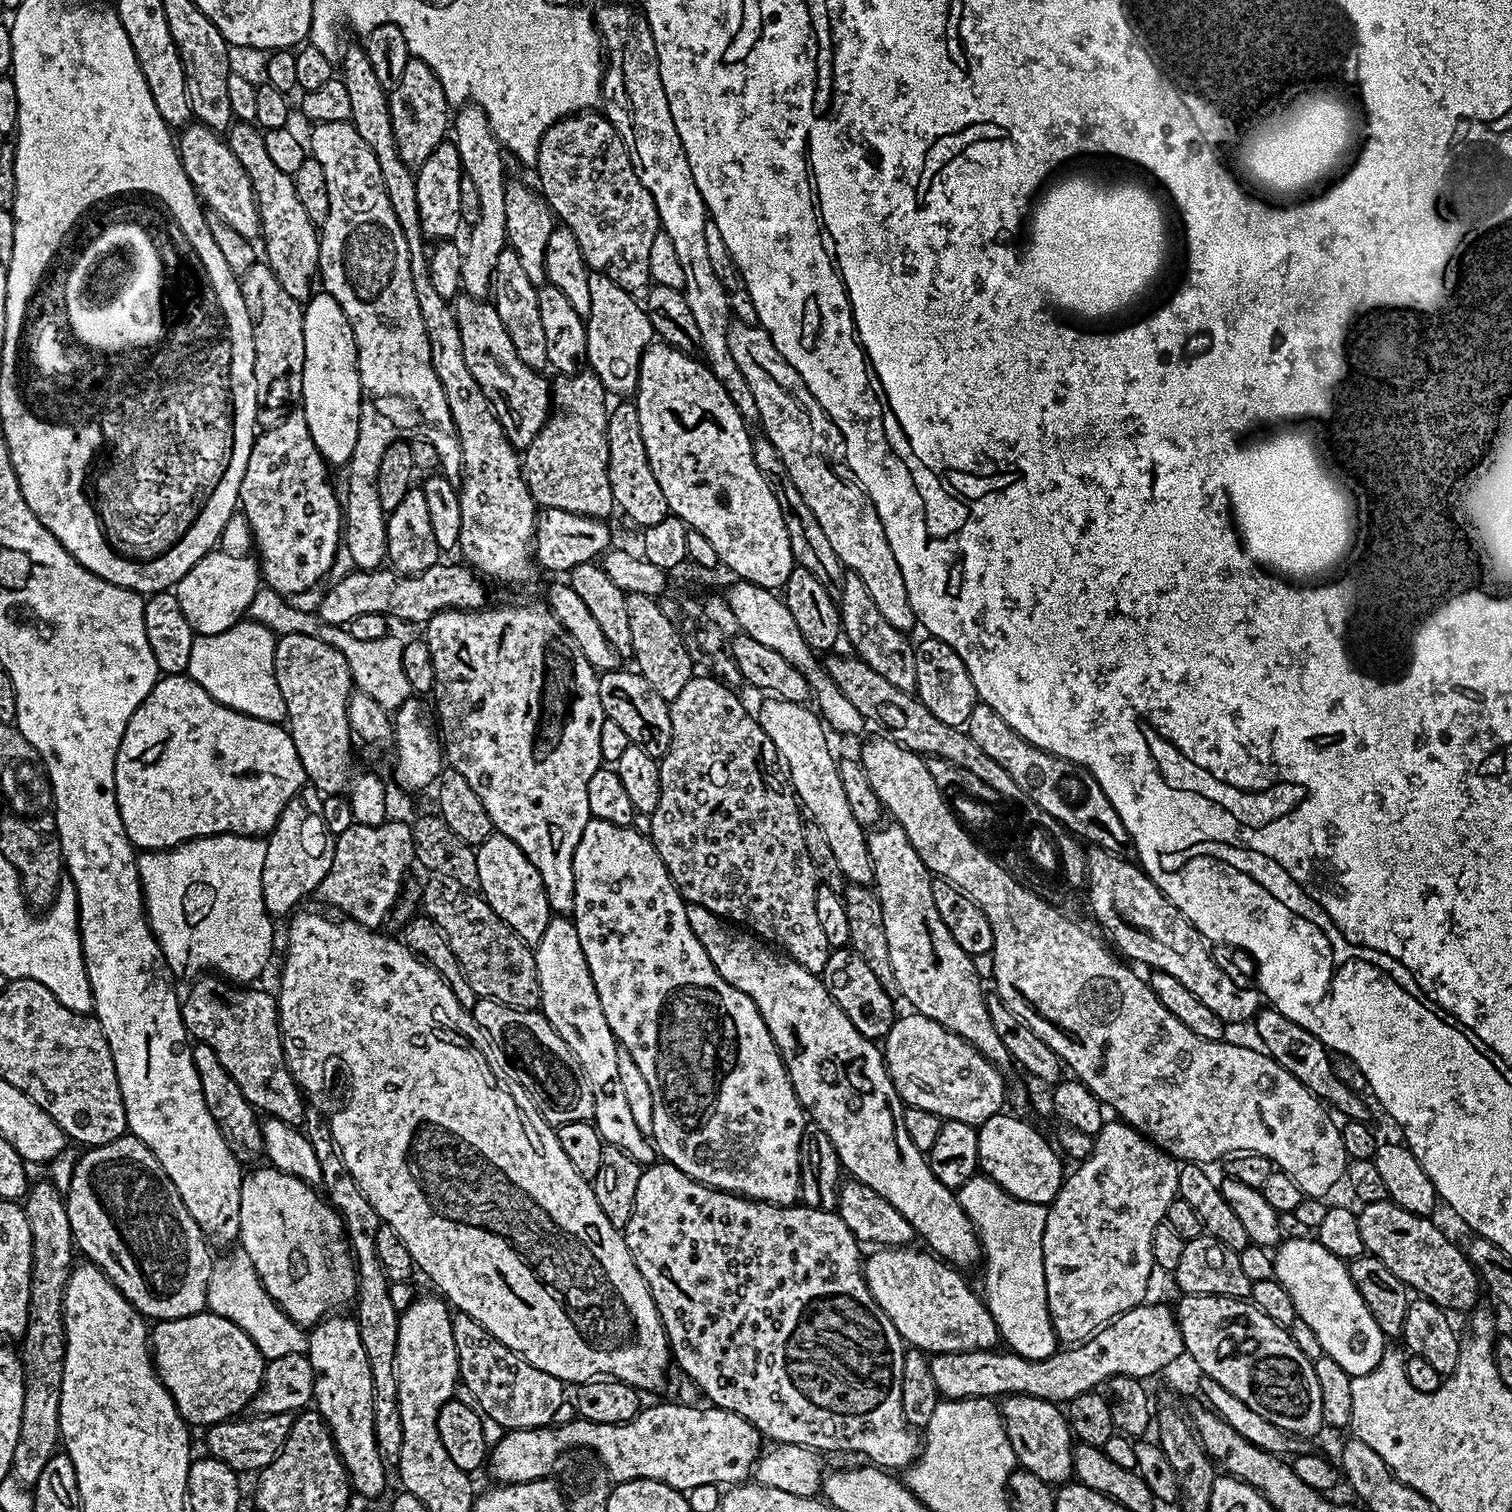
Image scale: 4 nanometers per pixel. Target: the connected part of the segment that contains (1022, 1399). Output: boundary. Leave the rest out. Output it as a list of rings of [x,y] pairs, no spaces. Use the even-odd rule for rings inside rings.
[[[1005,1396],[999,1405],[1000,1415],[1004,1417],[1006,1438],[1010,1438],[1017,1465],[1023,1471],[1038,1474],[1042,1482],[1063,1486],[1074,1476],[1074,1437],[1071,1428],[1068,1427],[1067,1415],[1056,1408],[1059,1407],[1053,1401],[1033,1396]]]

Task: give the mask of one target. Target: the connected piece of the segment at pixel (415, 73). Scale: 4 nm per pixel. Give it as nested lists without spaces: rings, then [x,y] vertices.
[[[415,58],[408,59],[406,67],[402,69],[402,78],[398,78],[398,82],[388,92],[388,109],[398,158],[402,158],[402,162],[410,169],[420,168],[422,162],[426,162],[426,158],[430,158],[430,154],[434,154],[434,150],[439,144],[445,143],[450,132],[450,105],[442,90],[442,82],[438,82],[438,74],[434,74],[434,70],[430,70],[430,66],[426,66],[426,62]]]

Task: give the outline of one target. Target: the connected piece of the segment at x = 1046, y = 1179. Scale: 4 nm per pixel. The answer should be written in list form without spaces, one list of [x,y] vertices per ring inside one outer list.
[[[1002,1110],[997,1116],[986,1118],[976,1129],[978,1134],[979,1171],[989,1180],[1022,1202],[1049,1205],[1066,1177],[1065,1161],[1061,1153],[1032,1124],[1019,1120],[1016,1116],[1007,1116]]]

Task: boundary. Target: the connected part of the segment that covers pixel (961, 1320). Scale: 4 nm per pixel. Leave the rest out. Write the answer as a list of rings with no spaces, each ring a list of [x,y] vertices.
[[[916,1246],[902,1248],[877,1247],[863,1261],[864,1280],[868,1284],[870,1294],[878,1306],[894,1322],[901,1340],[905,1345],[918,1348],[925,1354],[937,1352],[975,1352],[992,1350],[1001,1343],[999,1330],[995,1320],[988,1312],[985,1301],[972,1293],[972,1288],[963,1280],[961,1273],[953,1265],[943,1261],[931,1251],[919,1252]]]

